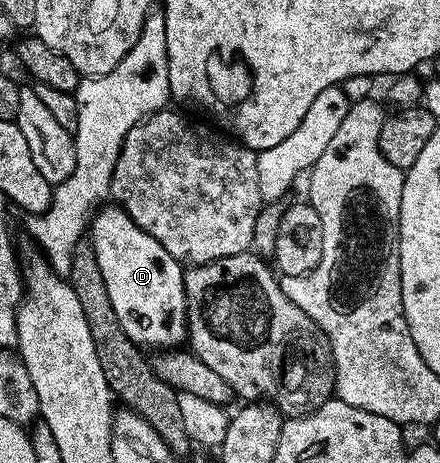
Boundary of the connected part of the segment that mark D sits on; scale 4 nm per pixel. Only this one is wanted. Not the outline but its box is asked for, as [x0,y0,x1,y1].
[89,206,187,350]

